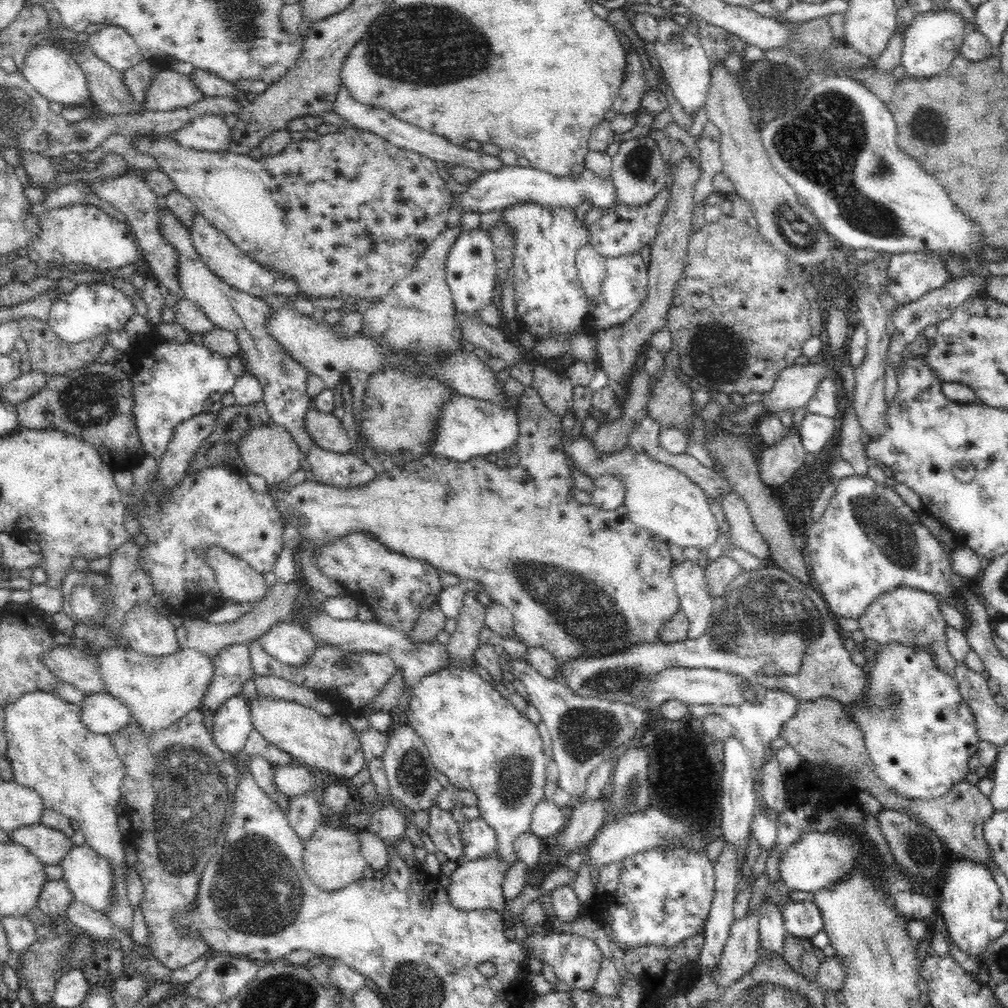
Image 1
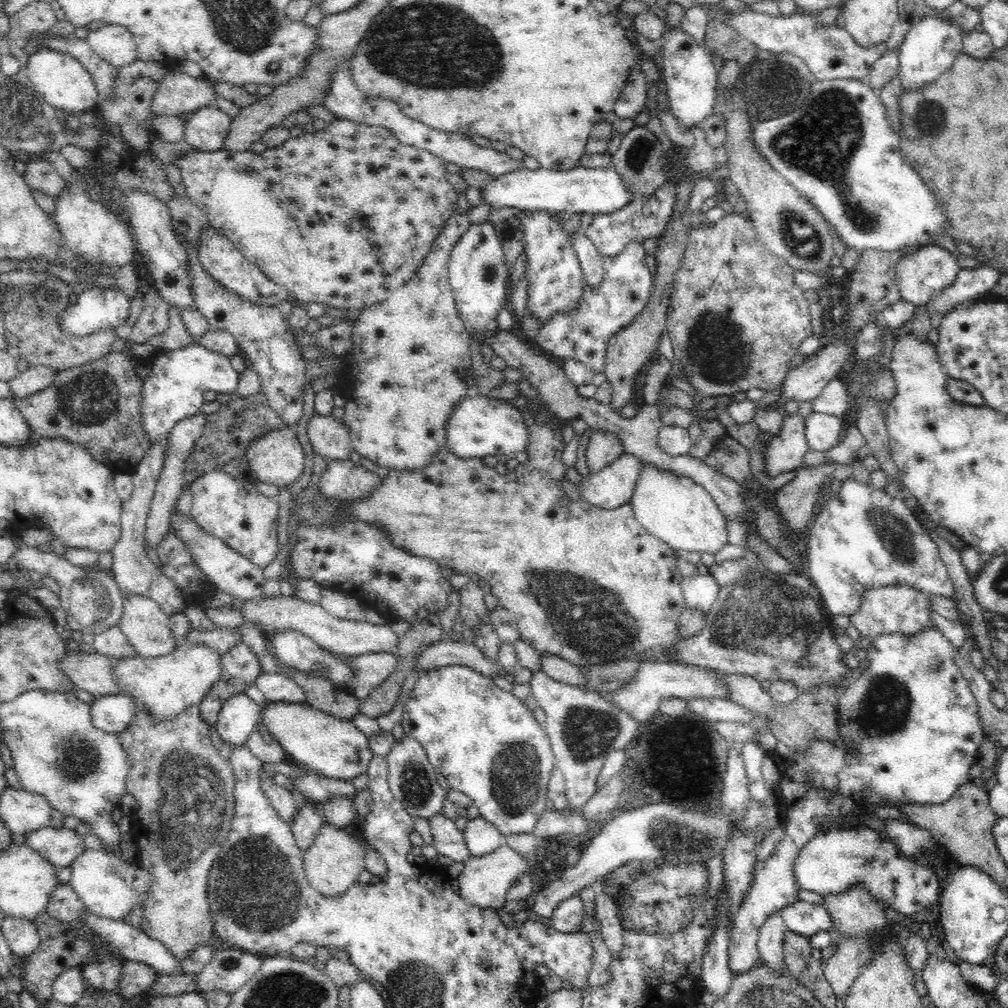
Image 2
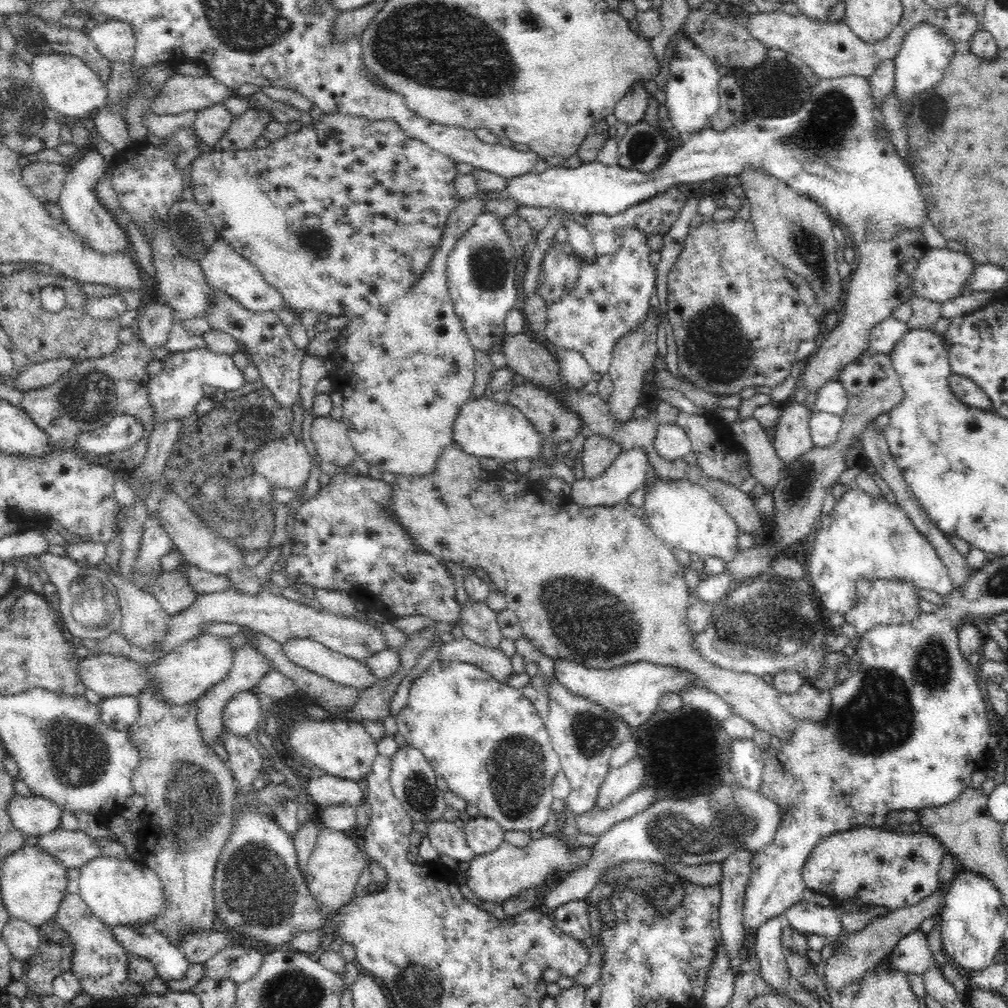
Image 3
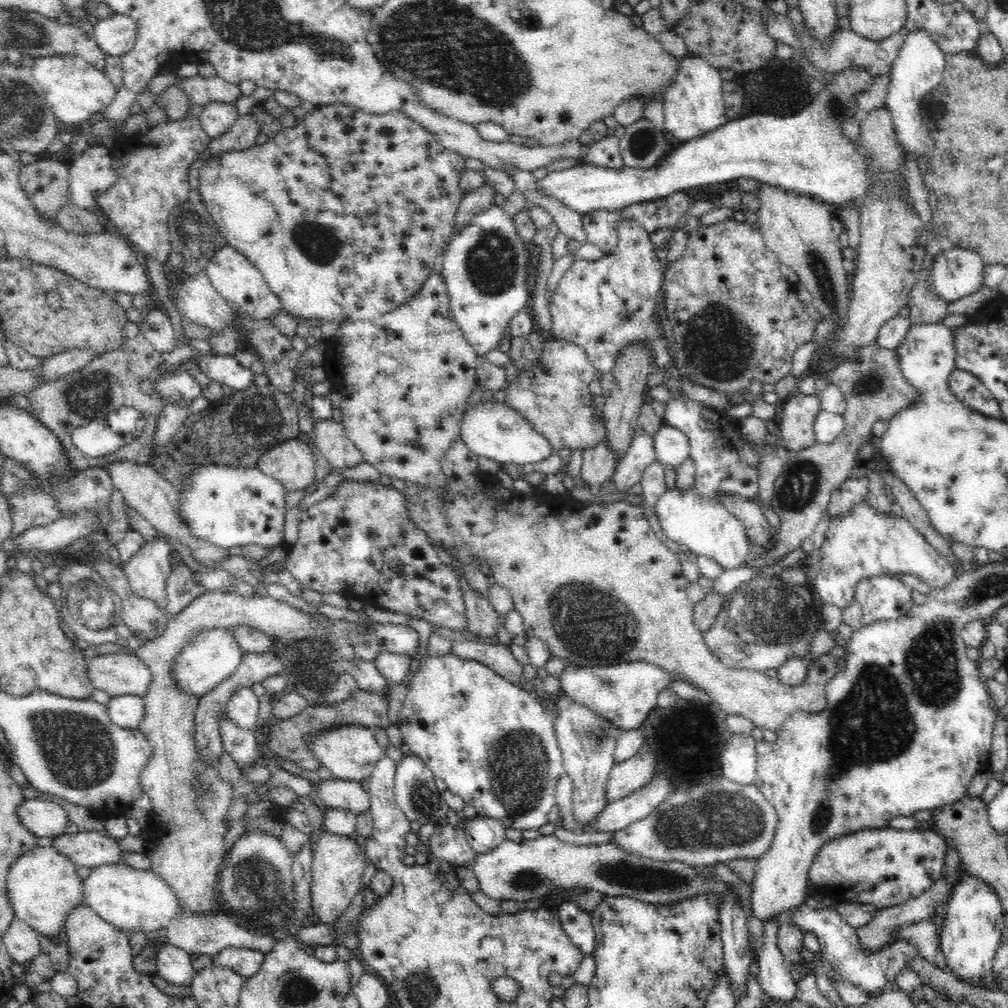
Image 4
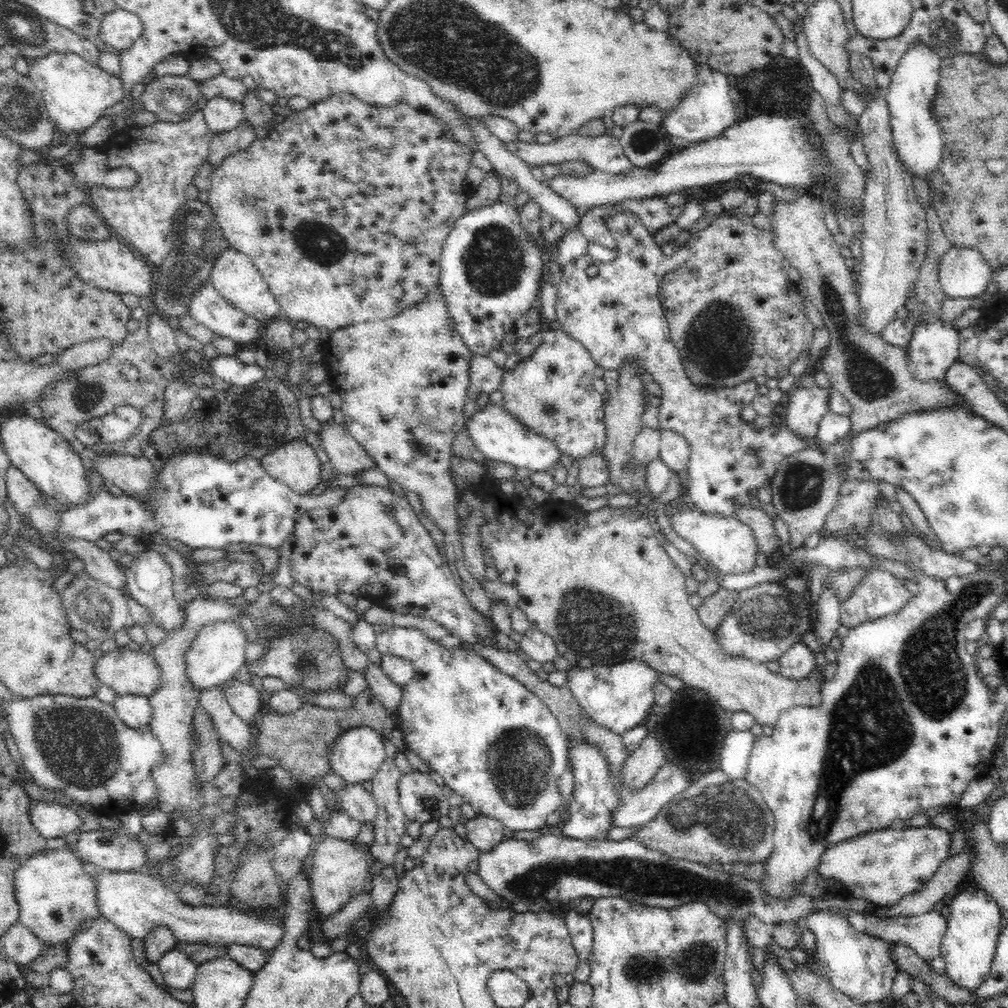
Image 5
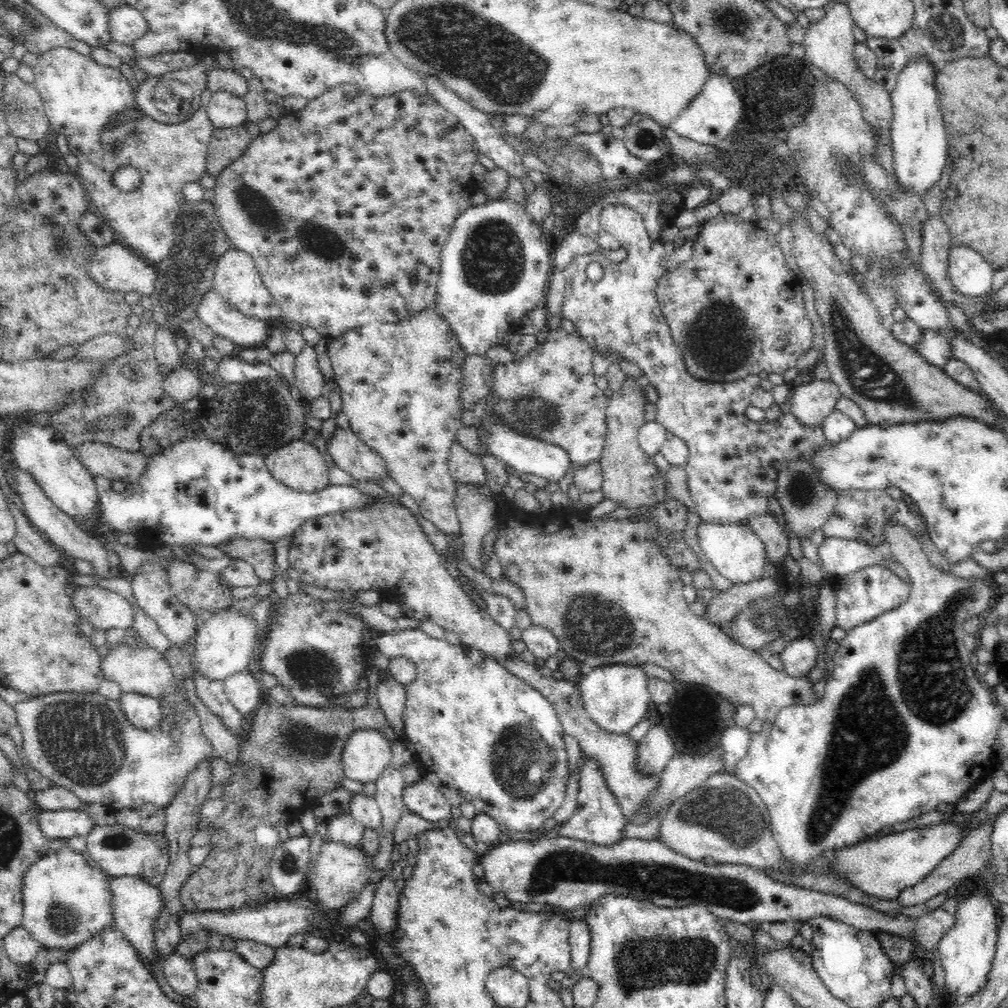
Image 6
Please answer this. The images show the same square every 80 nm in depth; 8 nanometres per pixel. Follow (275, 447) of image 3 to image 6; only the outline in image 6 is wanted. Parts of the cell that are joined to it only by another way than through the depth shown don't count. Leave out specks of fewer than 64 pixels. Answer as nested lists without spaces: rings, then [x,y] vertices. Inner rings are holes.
[[[295,440],[265,456],[271,475],[284,487],[299,493],[313,493],[330,486],[330,467],[313,443]]]

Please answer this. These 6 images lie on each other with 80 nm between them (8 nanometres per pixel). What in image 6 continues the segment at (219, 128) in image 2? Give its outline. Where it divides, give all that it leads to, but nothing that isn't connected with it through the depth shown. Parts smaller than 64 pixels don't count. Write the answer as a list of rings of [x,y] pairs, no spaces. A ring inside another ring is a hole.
[[[216,90],[211,94],[207,114],[214,128],[235,128],[246,121],[246,103],[243,98],[230,94],[230,91]]]

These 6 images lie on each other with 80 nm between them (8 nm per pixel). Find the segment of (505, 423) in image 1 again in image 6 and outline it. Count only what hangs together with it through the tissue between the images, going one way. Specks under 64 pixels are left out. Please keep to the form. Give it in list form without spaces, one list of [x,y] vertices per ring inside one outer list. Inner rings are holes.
[[[494,414],[489,418],[487,432],[488,435],[481,439],[487,446],[487,454],[502,460],[504,464],[511,466],[518,473],[535,474],[546,478],[548,482],[558,482],[568,472],[568,467],[572,463],[566,449],[540,439],[530,438],[530,436],[515,434],[511,428],[499,424],[499,420],[494,418]]]

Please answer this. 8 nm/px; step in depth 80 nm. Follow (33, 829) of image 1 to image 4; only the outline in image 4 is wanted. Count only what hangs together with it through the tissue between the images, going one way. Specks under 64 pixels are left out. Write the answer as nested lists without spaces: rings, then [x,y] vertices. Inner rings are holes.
[[[78,831],[53,837],[52,846],[78,867],[114,866],[122,862],[118,839],[98,831]]]

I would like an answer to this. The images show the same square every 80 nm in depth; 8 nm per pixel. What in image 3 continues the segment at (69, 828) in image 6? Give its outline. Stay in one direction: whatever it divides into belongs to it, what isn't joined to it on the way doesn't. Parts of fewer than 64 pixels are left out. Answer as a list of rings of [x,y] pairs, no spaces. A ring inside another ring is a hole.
[[[14,795],[8,813],[14,828],[27,836],[42,836],[60,828],[61,807],[36,795]]]

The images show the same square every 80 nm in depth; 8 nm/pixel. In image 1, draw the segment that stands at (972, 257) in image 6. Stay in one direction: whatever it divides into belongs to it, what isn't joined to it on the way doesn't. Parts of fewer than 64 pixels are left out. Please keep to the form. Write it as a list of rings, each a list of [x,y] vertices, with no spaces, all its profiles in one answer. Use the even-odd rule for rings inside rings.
[[[906,252],[892,255],[888,268],[889,294],[901,304],[913,303],[949,280],[949,266],[940,255]]]

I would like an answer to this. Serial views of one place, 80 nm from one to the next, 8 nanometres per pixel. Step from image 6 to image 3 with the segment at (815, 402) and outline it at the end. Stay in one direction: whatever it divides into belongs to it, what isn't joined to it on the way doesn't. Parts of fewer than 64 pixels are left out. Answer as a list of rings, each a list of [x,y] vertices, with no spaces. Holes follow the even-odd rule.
[[[794,402],[781,412],[777,428],[774,430],[773,445],[776,456],[783,462],[784,468],[813,448],[809,429],[812,414],[804,402]]]

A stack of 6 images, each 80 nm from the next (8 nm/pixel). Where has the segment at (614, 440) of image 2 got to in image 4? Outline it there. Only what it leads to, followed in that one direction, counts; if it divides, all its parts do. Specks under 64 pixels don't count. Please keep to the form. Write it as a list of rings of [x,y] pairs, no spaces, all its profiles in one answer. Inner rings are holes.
[[[605,441],[600,442],[596,447],[584,450],[582,458],[580,477],[590,487],[599,487],[615,470],[615,456],[613,452],[607,450]]]

